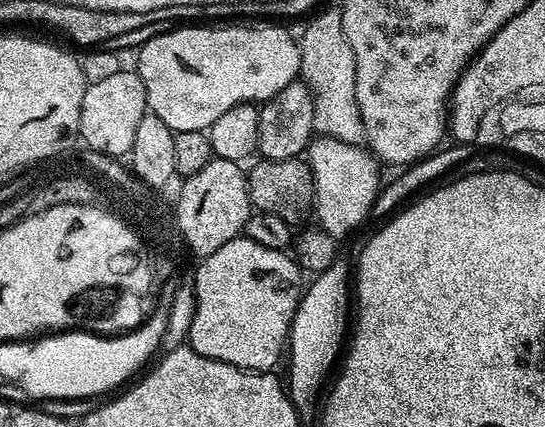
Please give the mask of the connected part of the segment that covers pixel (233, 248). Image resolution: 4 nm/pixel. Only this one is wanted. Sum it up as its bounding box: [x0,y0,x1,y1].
[187,235,304,371]

